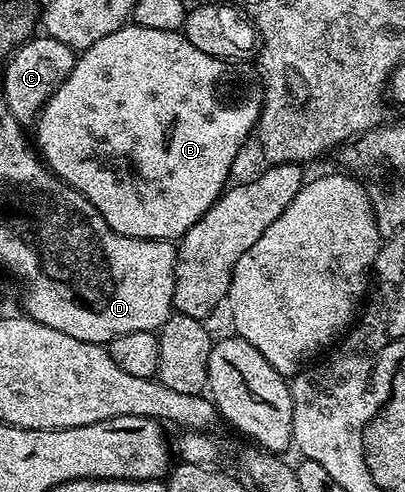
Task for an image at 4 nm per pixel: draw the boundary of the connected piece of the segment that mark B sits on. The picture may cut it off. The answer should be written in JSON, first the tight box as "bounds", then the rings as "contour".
{"bounds":[36,25,259,240],"contour":[[[127,25],[116,29],[116,33],[108,33],[108,37],[100,37],[96,45],[81,52],[74,60],[72,73],[56,89],[56,93],[47,101],[45,109],[36,120],[38,139],[36,147],[45,164],[70,187],[74,187],[92,205],[96,205],[104,221],[116,233],[124,233],[133,239],[168,239],[181,240],[208,209],[222,196],[231,182],[230,170],[246,143],[246,138],[251,138],[255,130],[259,115],[254,107],[222,107],[218,103],[218,95],[214,95],[214,83],[218,83],[218,75],[222,75],[222,67],[218,67],[218,59],[208,53],[200,53],[192,41],[188,41],[182,31],[165,31],[164,29],[144,29],[137,25]]]}

